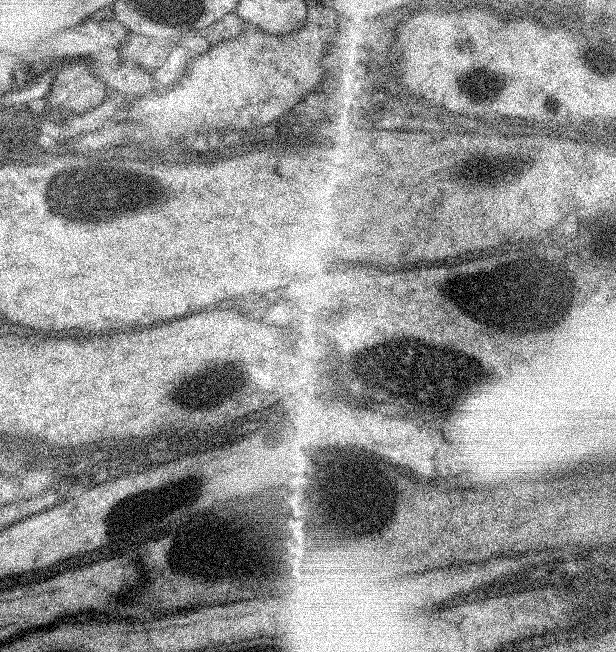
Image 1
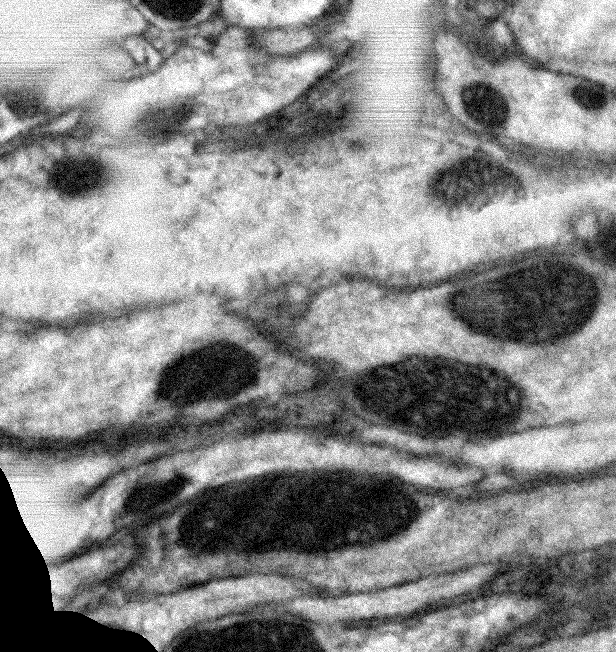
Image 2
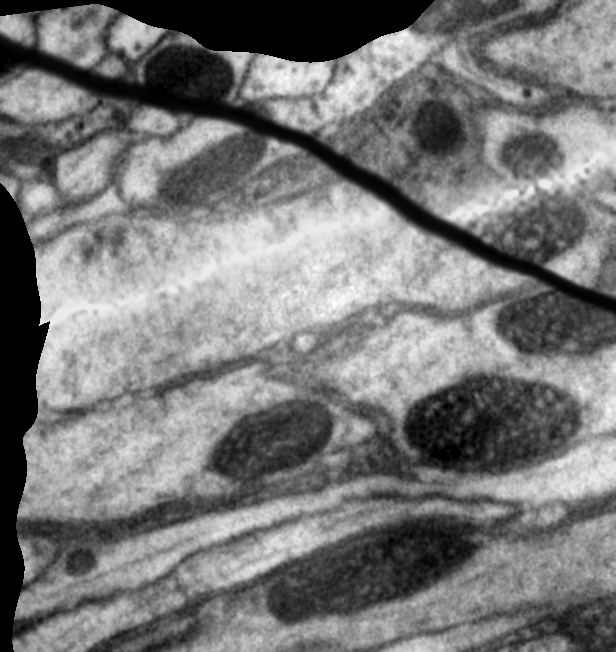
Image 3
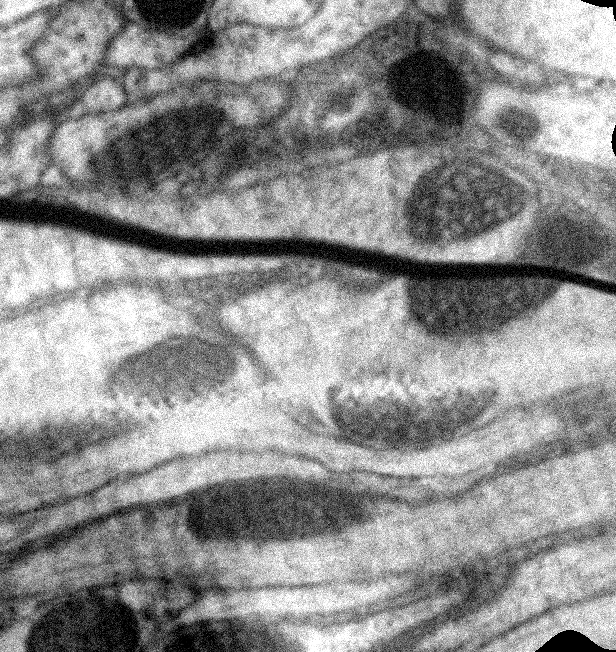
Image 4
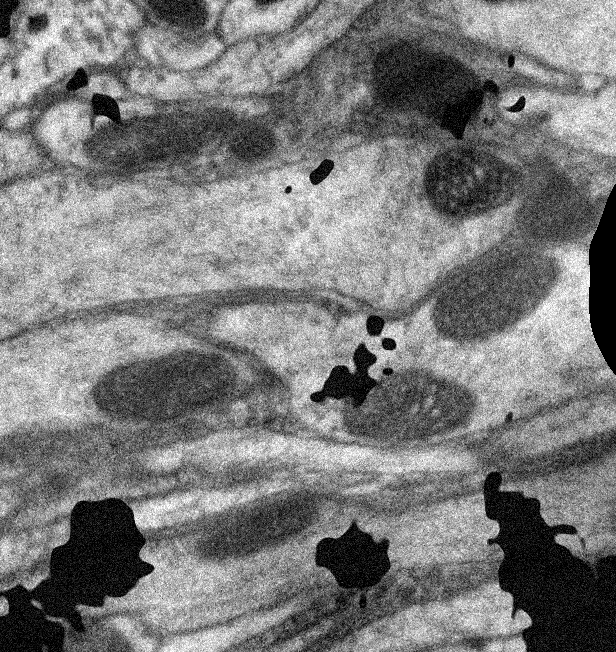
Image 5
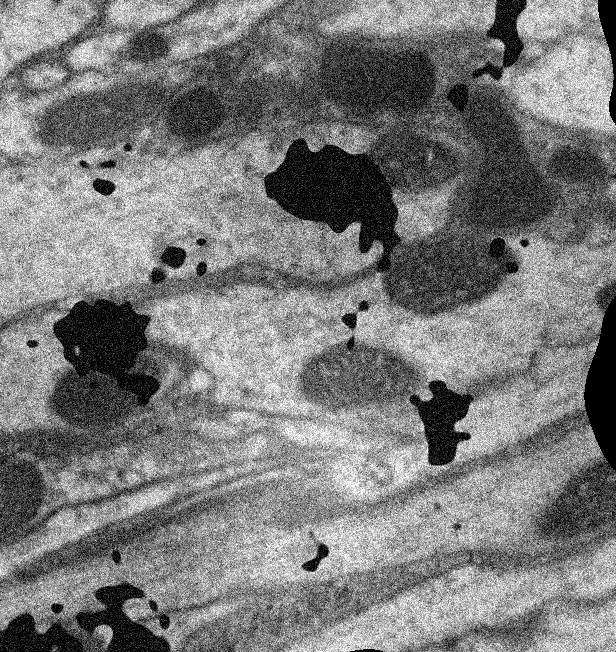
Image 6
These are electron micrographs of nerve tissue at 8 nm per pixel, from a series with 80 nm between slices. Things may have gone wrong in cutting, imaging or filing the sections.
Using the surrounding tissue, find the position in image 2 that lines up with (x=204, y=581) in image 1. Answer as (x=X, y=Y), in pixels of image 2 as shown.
(x=217, y=556)

